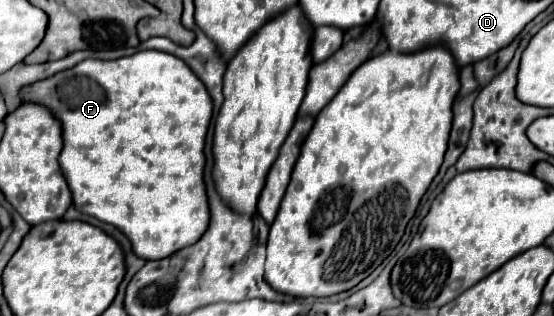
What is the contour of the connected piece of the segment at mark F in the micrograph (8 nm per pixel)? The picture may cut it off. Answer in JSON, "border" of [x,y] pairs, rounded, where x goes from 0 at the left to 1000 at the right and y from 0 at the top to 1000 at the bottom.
{"border":[[[260,158],[260,165],[245,165],[238,177],[195,190],[195,196],[188,196],[188,190],[152,190],[126,222],[105,228],[101,241],[90,241],[83,253],[72,253],[72,259],[43,278],[40,310],[47,323],[79,329],[112,386],[116,475],[108,487],[108,525],[112,525],[112,544],[119,557],[119,576],[130,601],[130,627],[134,627],[137,658],[170,684],[170,690],[177,690],[177,696],[184,696],[184,703],[195,703],[195,709],[217,722],[235,753],[245,810],[253,810],[260,823],[289,823],[289,816],[314,804],[318,791],[329,791],[343,772],[354,772],[365,753],[365,741],[372,734],[372,722],[379,709],[379,658],[375,658],[375,620],[372,620],[372,582],[368,582],[368,525],[372,525],[368,449],[372,449],[372,418],[375,418],[379,373],[383,373],[383,310],[379,310],[368,259],[325,184],[318,184],[303,165]]]}

